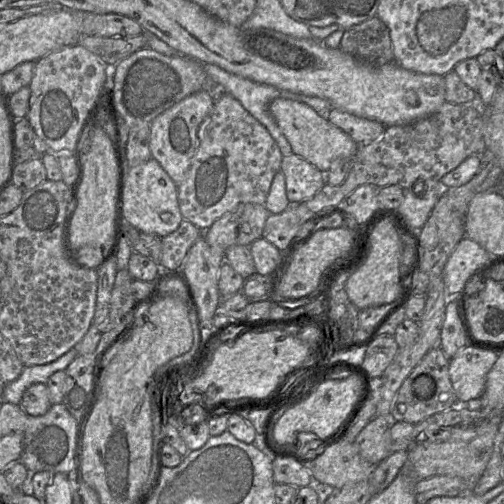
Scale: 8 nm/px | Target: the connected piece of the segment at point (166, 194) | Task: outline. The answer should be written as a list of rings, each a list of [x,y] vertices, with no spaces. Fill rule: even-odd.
[[[153,157],[138,165],[126,167],[121,211],[124,219],[137,230],[161,238],[176,231],[184,219],[179,207],[177,186]]]

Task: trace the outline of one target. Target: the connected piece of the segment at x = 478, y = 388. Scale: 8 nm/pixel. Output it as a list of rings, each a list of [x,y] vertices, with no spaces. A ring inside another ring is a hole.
[[[468,344],[450,358],[449,376],[454,393],[460,401],[480,398],[485,390],[486,376],[495,364],[498,353]]]

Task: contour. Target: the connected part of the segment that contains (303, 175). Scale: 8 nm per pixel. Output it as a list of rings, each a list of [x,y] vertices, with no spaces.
[[[294,153],[283,156],[281,171],[285,176],[286,195],[290,203],[312,198],[326,185],[326,174]]]

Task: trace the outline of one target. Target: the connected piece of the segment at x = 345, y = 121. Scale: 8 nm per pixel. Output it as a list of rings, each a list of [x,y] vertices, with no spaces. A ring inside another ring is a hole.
[[[336,108],[321,115],[348,134],[358,145],[378,140],[386,128],[383,124],[375,120],[361,118]]]

